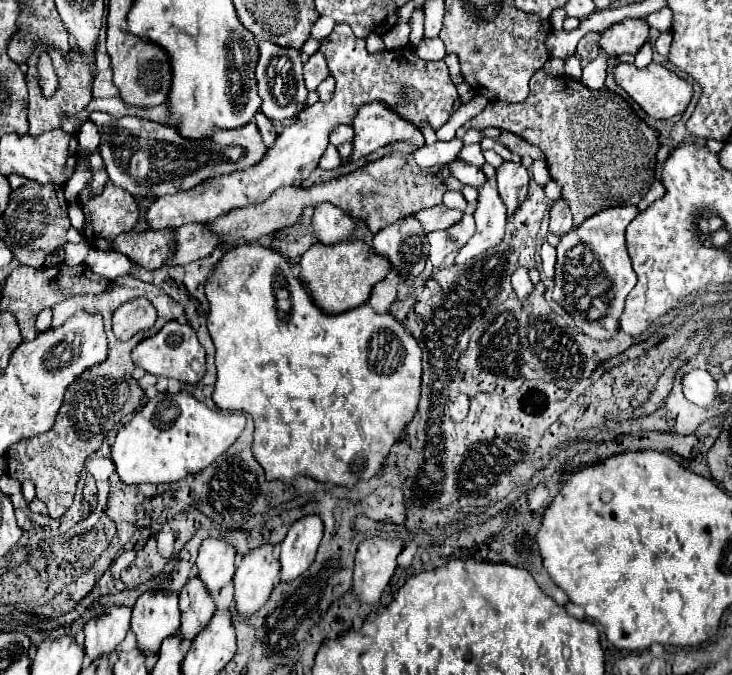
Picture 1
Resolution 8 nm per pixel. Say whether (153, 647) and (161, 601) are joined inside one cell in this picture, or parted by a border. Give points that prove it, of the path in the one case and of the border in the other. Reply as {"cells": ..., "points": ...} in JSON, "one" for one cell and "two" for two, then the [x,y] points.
{"cells":"one","points":[[158,624]]}

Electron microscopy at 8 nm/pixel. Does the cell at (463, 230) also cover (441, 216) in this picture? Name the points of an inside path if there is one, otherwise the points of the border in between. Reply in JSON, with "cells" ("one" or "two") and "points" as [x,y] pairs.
{"cells":"two","points":[[435,231],[449,228],[449,226],[453,226],[453,224],[456,224],[463,217],[464,213]]}

